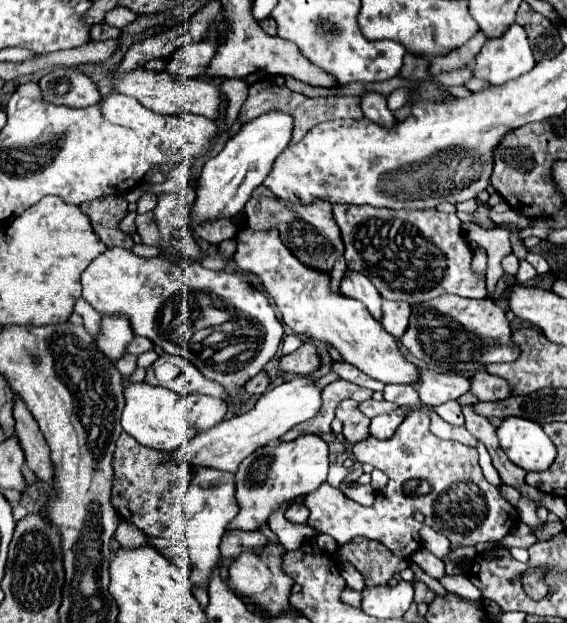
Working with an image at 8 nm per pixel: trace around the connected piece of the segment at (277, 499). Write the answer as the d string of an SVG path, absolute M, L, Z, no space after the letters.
M302 435L296 441L254 451L242 461L236 473L236 501L240 511L226 531L258 531L278 507L318 489L327 480L328 471L329 448L318 435Z

